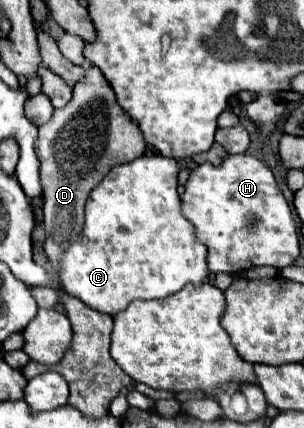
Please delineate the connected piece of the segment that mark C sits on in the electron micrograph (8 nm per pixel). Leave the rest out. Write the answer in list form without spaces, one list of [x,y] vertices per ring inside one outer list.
[[[143,155],[107,173],[87,199],[87,213],[79,239],[75,239],[59,259],[59,281],[67,295],[81,299],[95,311],[117,315],[127,309],[133,299],[163,299],[177,293],[187,283],[201,285],[207,279],[207,249],[195,239],[193,225],[181,215],[177,173],[179,163],[163,155]]]

